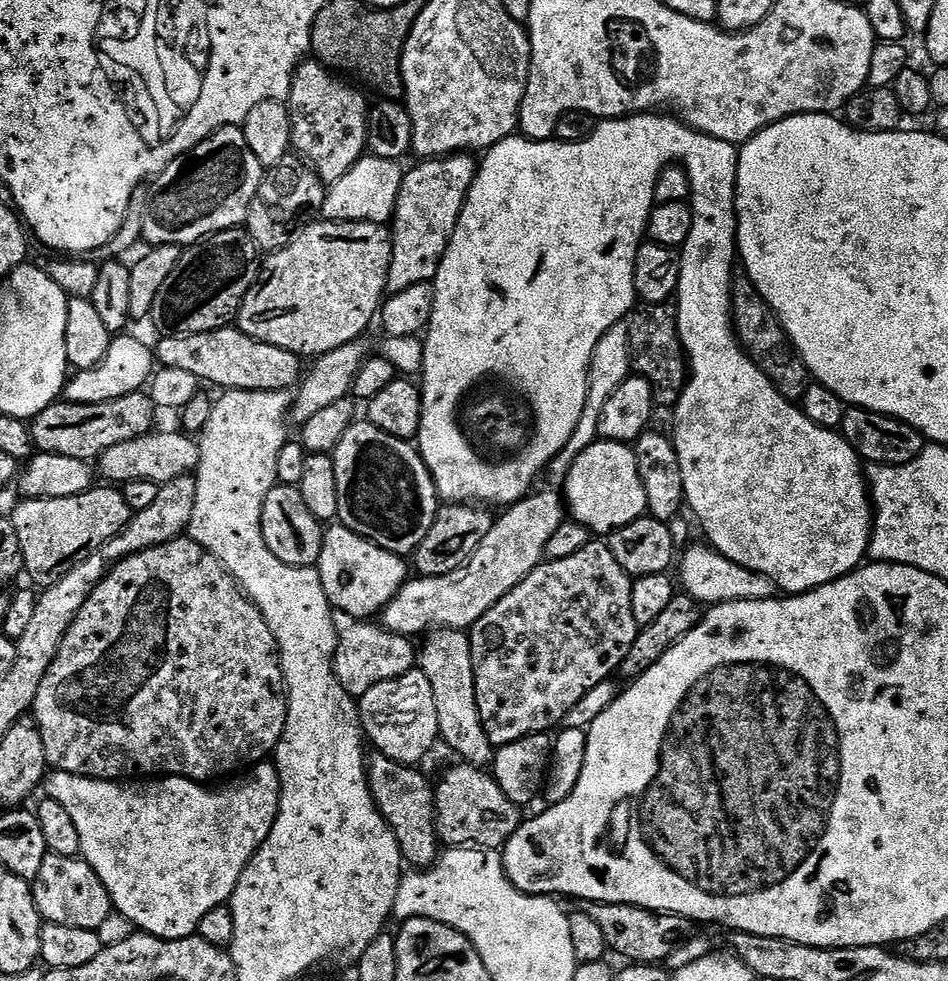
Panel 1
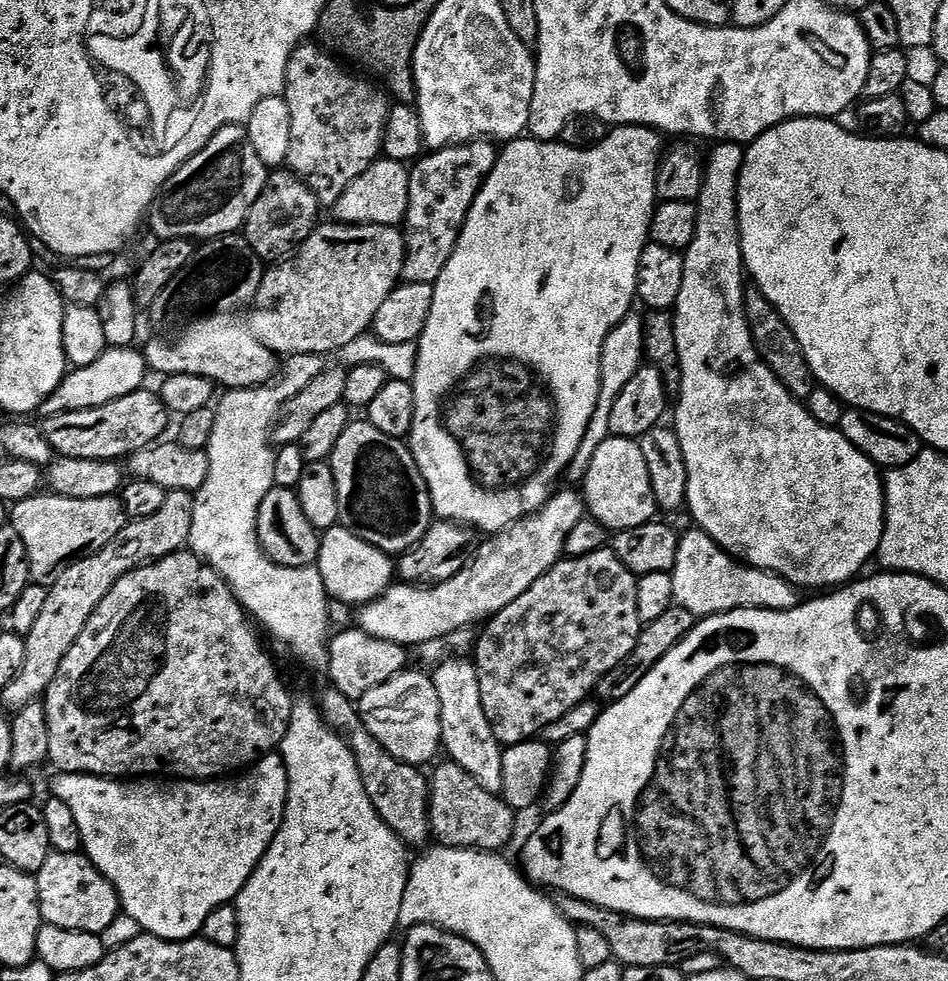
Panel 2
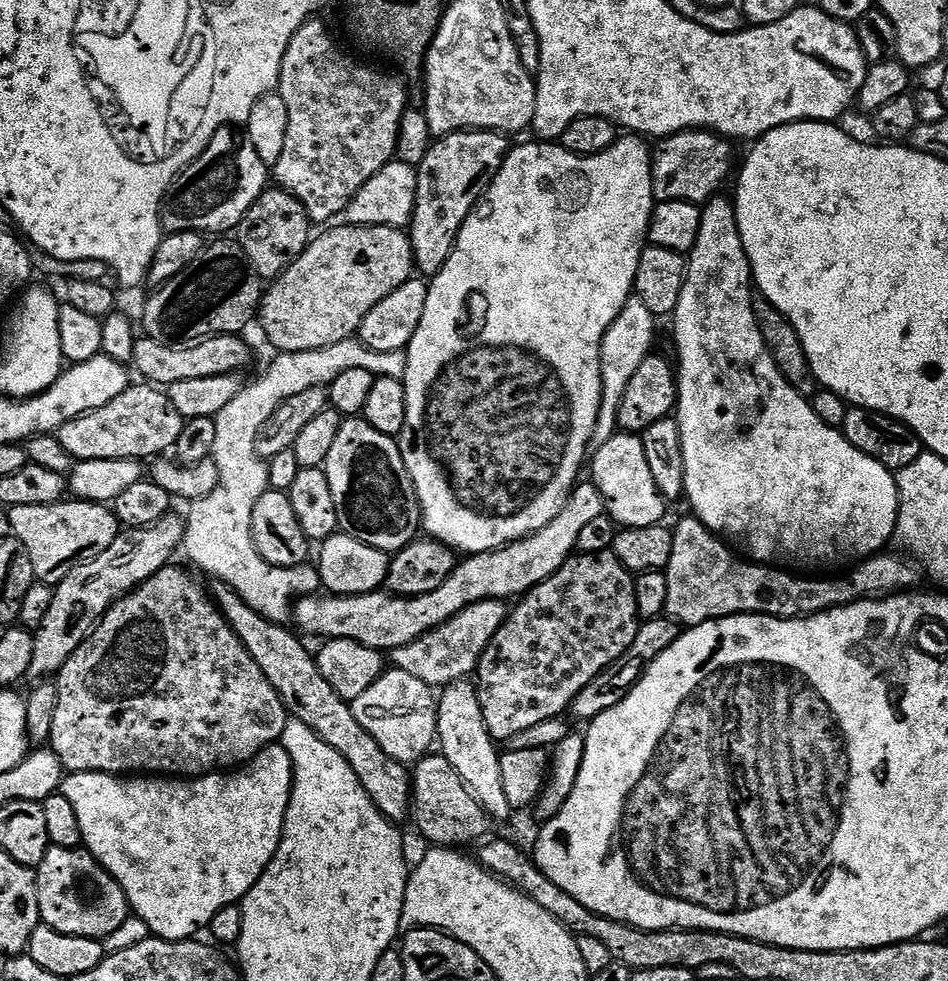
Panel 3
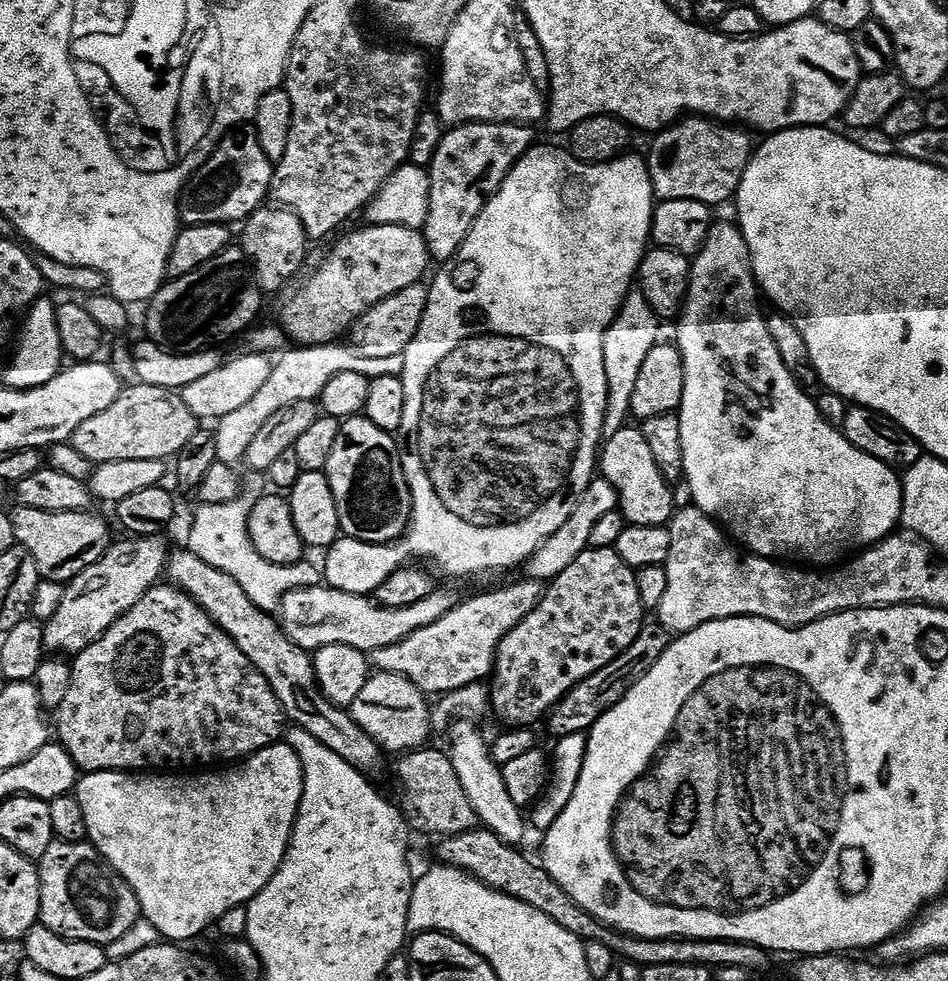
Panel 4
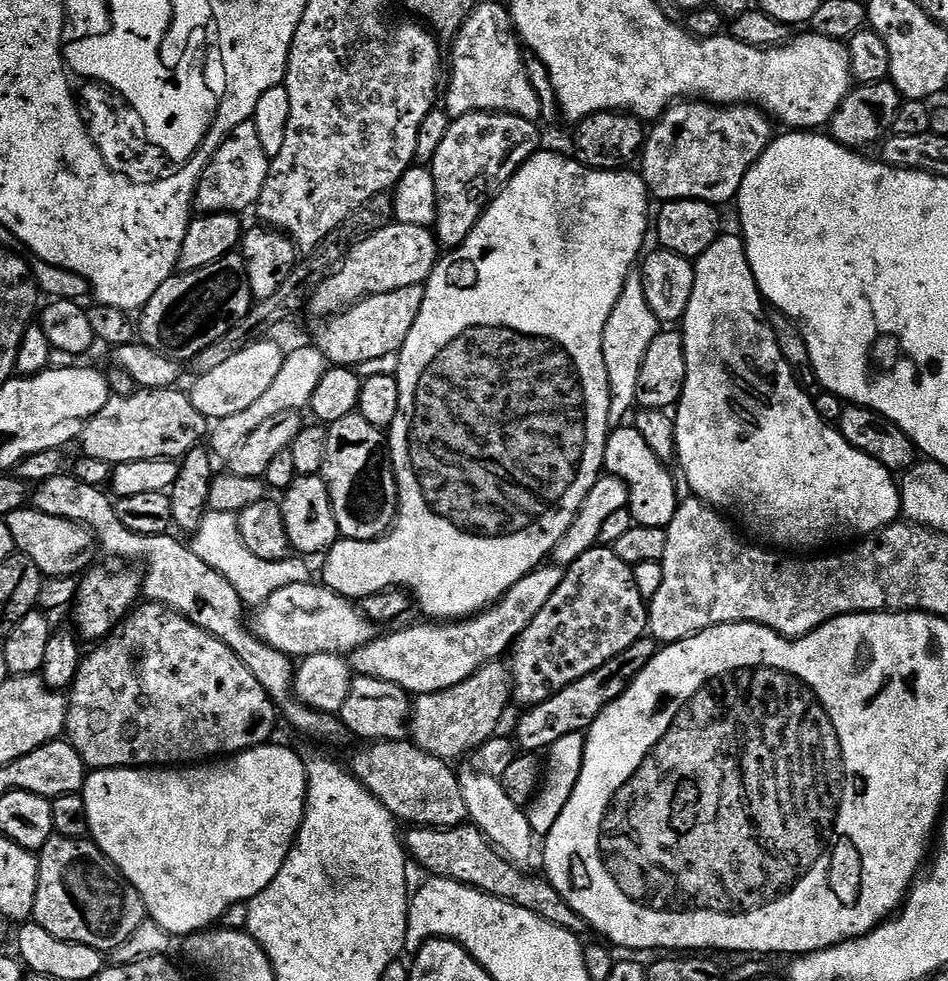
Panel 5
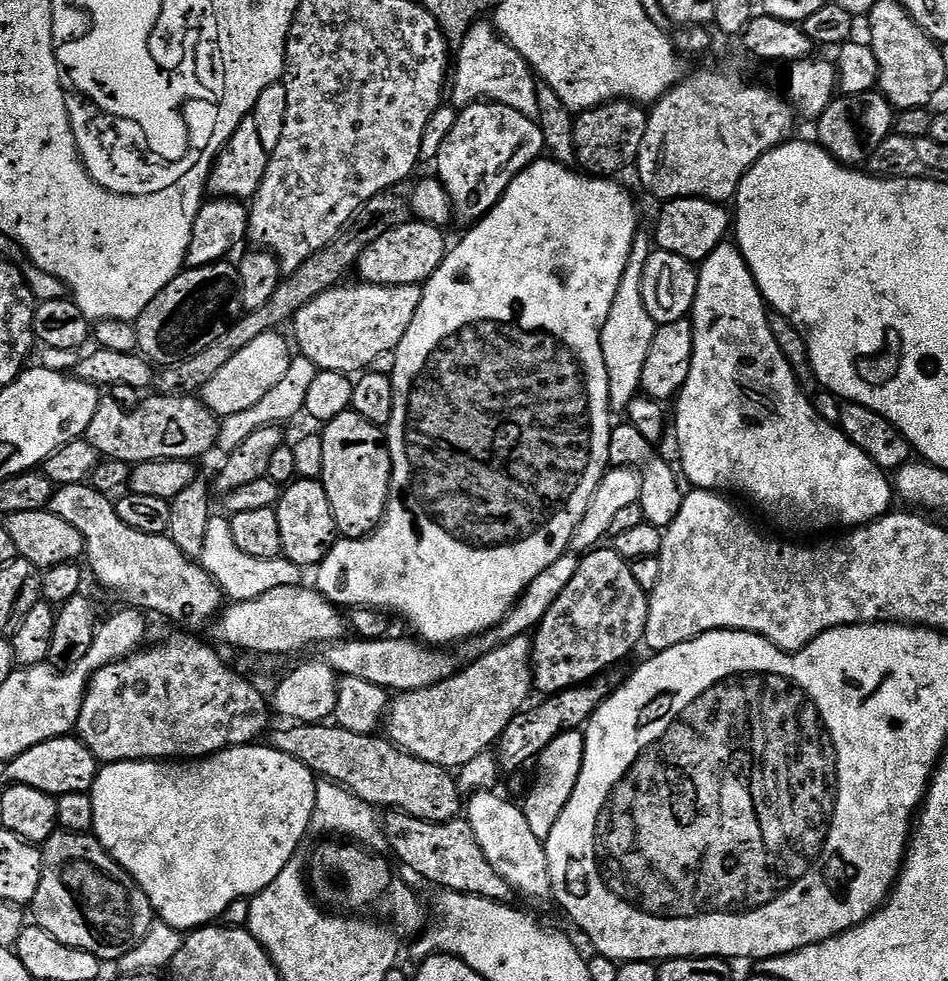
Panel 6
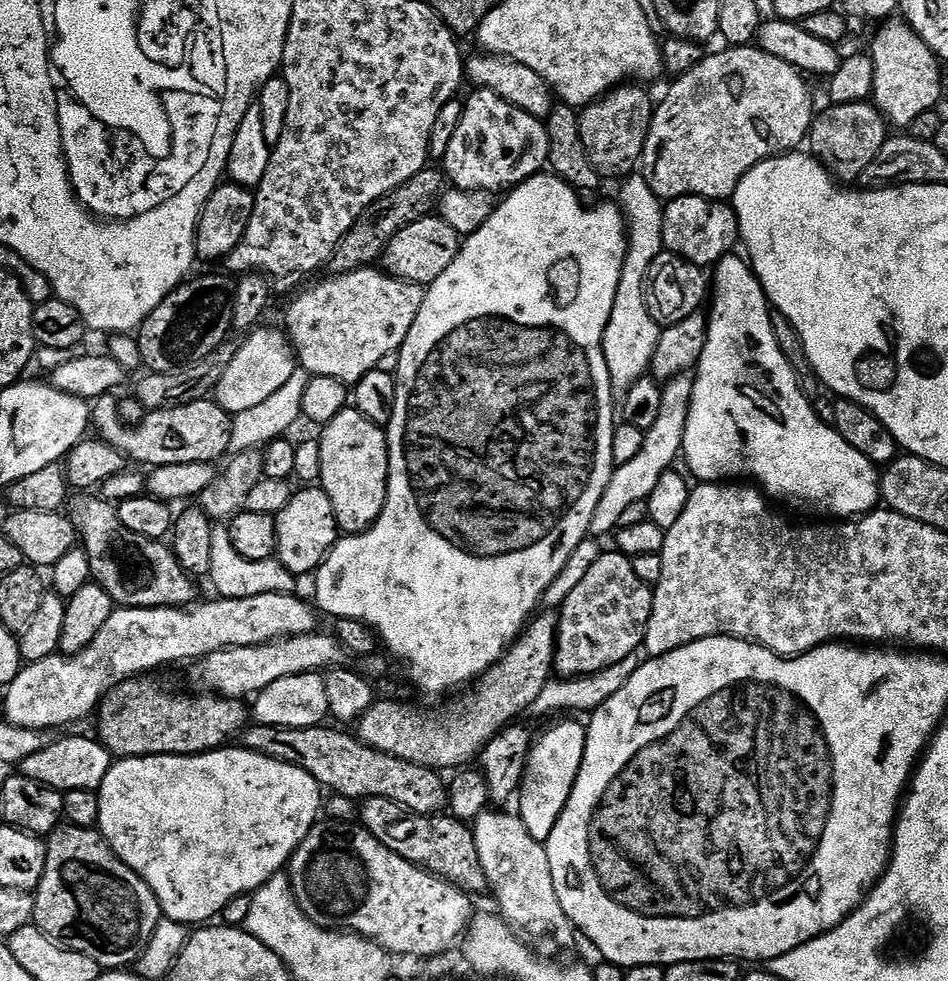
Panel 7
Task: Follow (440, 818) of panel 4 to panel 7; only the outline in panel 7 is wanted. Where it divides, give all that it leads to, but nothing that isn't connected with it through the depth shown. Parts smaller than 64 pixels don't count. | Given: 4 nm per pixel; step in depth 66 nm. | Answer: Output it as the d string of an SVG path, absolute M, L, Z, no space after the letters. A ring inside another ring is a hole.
M253 723L244 729L242 744L263 756L284 760L288 764L299 764L319 782L321 789L333 788L331 791L335 795L347 796L353 802L363 802L373 796L390 798L390 802L402 806L408 812L417 812L423 816L435 816L445 811L448 788L437 769L382 754L382 750L374 750L356 739L351 731L328 727L271 728Z

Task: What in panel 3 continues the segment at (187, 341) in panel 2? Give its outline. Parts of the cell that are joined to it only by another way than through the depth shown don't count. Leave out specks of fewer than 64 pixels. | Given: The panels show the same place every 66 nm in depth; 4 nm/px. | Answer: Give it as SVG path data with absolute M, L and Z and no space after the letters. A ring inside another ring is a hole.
M239 335L207 336L205 340L197 340L195 344L159 344L157 340L137 339L132 351L132 364L141 372L143 379L153 386L167 386L174 382L186 382L189 378L210 378L211 376L230 376L243 373L243 368L252 360L252 352L248 344Z

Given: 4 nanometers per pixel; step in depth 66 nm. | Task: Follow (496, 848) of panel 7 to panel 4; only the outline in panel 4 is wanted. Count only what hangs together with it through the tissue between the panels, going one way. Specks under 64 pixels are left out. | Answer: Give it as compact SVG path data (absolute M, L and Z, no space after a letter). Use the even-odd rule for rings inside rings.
M456 722L451 725L450 755L454 774L458 778L462 790L466 790L466 798L470 798L470 806L476 811L477 821L508 844L519 845L521 843L519 840L524 836L524 824L526 828L525 813L520 806L510 800L501 769L492 761L489 741L487 739L484 741L483 734L476 727L477 725L472 722Z

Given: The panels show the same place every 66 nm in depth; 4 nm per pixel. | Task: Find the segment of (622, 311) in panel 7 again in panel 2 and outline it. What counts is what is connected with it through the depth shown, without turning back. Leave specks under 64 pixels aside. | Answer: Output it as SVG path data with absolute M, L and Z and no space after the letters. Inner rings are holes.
M629 314L622 317L620 321L610 330L610 334L605 338L600 355L599 366L599 398L598 406L592 415L590 426L582 438L582 446L578 446L576 460L581 465L588 465L590 458L594 458L594 450L610 435L609 422L610 412L613 409L614 401L618 394L622 392L622 387L630 382L630 378L642 367L644 354L644 316L638 314Z

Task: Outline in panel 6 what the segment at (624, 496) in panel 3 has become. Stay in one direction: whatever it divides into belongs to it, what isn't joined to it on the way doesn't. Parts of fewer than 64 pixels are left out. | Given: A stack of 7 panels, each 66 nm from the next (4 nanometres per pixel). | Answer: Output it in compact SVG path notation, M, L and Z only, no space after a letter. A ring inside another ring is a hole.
M620 422L613 427L610 438L609 461L617 468L637 468L640 473L640 503L638 512L641 512L643 519L652 524L655 528L665 529L678 518L678 510L682 506L685 493L680 492L681 477L677 469L667 464L660 456L655 456L654 446L634 430L626 422Z

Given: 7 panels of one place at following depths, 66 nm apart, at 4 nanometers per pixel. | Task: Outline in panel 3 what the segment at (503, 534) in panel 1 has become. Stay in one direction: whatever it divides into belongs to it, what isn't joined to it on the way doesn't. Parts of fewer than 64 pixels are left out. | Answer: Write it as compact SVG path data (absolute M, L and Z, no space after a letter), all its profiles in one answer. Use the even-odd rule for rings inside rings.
M591 482L577 483L563 510L548 526L533 533L532 536L523 536L521 540L512 541L505 548L495 548L493 552L477 552L461 559L457 563L456 569L450 574L450 578L446 578L446 582L443 582L438 590L433 590L421 596L395 596L387 590L363 592L360 596L337 596L335 594L301 596L294 604L294 621L296 620L297 624L295 624L295 627L305 637L320 636L319 638L324 640L353 640L362 646L370 646L381 650L406 646L417 640L422 634L442 626L450 618L454 618L454 614L466 610L466 606L477 604L483 600L508 602L511 601L511 596L519 598L525 592L529 592L532 589L532 580L537 580L540 584L546 578L550 578L577 551L576 543L584 527L592 519L603 517L605 512L604 499L596 485Z

